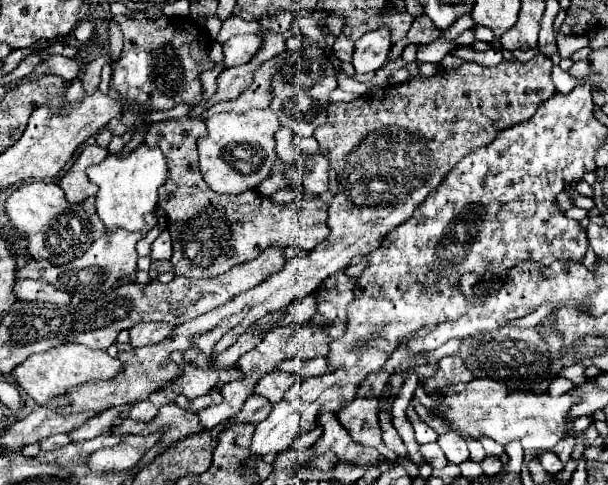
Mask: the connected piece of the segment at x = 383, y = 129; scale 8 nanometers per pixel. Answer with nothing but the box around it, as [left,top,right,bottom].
[46,57,554,413]

